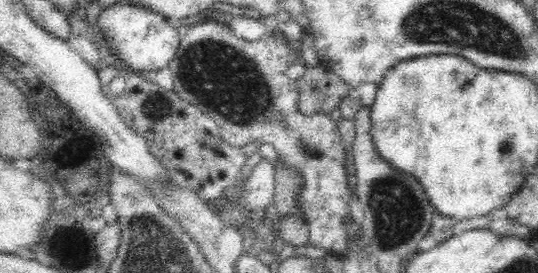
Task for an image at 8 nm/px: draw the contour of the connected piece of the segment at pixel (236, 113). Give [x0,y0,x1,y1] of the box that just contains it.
[167,20,360,255]

